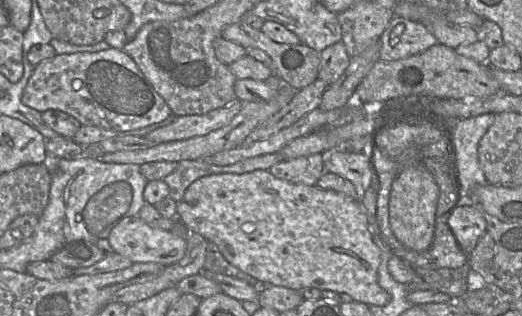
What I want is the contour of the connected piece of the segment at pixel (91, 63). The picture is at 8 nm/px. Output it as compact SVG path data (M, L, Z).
M110 47L98 52L56 54L38 63L23 90L22 102L39 112L59 110L77 119L81 125L97 126L112 131L130 131L161 122L174 114L136 62L123 49Z

